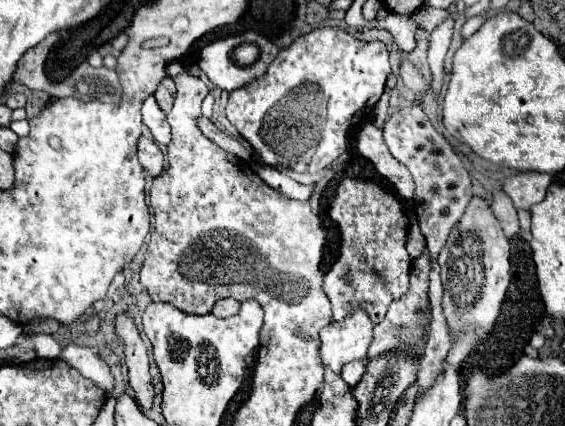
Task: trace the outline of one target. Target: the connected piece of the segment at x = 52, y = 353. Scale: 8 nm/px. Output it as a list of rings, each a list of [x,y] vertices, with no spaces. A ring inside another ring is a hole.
[[[22,331],[22,335],[30,337],[34,343],[34,351],[38,353],[38,357],[44,359],[56,359],[60,355],[60,345],[52,339],[52,335],[44,335],[44,333],[28,333]]]

